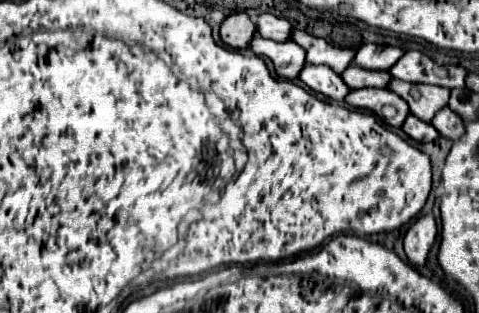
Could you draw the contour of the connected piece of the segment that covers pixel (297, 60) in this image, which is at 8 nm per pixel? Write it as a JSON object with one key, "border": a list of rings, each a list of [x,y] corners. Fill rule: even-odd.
{"border":[[[256,35],[250,43],[250,49],[256,55],[266,55],[268,59],[272,59],[276,73],[284,79],[296,79],[306,65],[306,51],[302,51],[302,47],[298,47],[298,43],[294,41],[278,43]]]}

